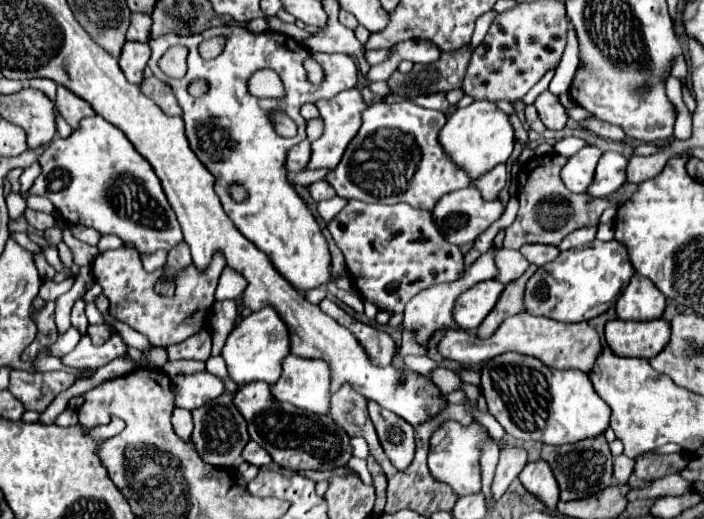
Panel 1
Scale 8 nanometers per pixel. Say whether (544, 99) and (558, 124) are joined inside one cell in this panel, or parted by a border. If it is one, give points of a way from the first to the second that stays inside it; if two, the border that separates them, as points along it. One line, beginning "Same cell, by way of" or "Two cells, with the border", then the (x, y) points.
Same cell, by way of (550, 112)

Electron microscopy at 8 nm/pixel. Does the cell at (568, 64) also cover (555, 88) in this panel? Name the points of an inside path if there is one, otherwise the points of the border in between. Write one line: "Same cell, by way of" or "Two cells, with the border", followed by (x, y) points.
Same cell, by way of (562, 76)

